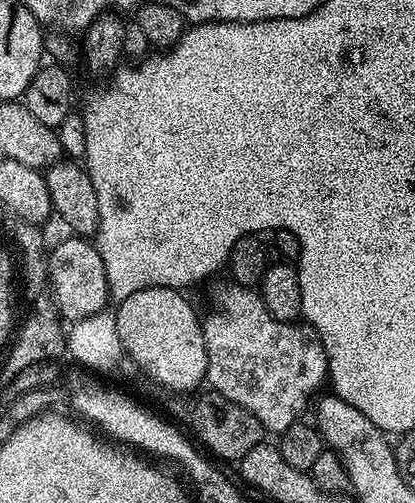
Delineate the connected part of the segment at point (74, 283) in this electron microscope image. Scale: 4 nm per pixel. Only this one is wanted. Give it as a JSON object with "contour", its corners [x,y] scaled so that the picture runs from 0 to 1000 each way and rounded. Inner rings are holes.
{"contour":[[[205,471],[164,473],[130,491],[125,485],[116,501],[113,571],[149,634],[183,638],[255,616],[260,602],[253,600],[265,600],[267,588],[248,515],[239,511],[231,489]]]}

